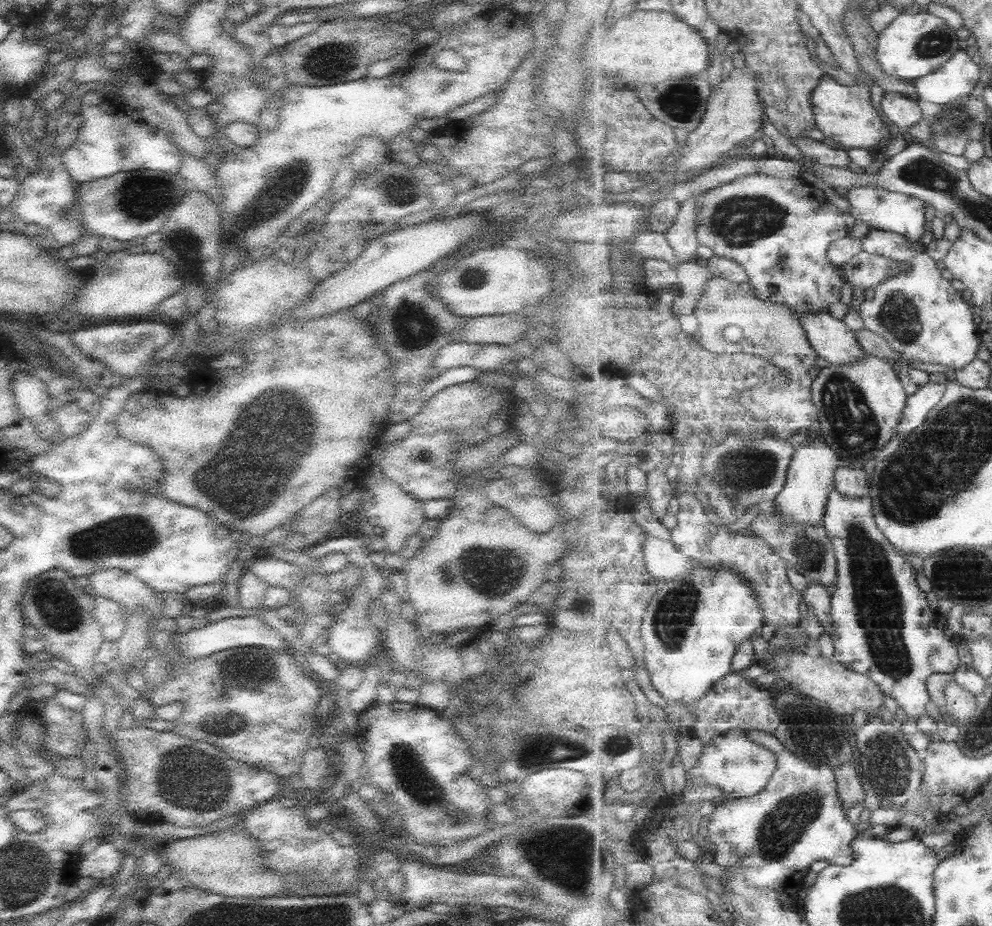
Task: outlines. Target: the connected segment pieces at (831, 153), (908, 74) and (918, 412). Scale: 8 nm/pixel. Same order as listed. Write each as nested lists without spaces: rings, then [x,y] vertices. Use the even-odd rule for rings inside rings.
[[[789,137],[788,139],[799,148],[800,152],[803,154],[802,159],[832,167],[845,167],[851,164],[849,152],[844,148],[831,148],[831,146],[827,146],[823,141],[821,142],[807,137]]]
[[[914,9],[901,13],[879,36],[877,62],[881,70],[912,82],[939,71],[957,51],[964,48],[964,44],[955,36],[955,29],[926,10]]]
[[[927,383],[920,391],[913,396],[909,396],[908,403],[904,409],[898,433],[907,438],[914,430],[917,430],[929,417],[932,409],[935,409],[945,395],[947,385]]]

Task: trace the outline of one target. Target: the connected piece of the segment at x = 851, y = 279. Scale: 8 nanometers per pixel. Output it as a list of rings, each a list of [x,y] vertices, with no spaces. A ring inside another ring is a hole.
[[[861,252],[853,256],[841,270],[846,283],[861,287],[871,293],[877,285],[896,277],[901,265],[889,258]]]

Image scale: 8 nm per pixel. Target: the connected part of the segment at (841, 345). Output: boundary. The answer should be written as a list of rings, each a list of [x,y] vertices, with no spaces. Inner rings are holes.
[[[810,312],[807,316],[801,315],[800,320],[823,364],[855,364],[866,356],[865,349],[857,342],[856,332],[831,312]]]

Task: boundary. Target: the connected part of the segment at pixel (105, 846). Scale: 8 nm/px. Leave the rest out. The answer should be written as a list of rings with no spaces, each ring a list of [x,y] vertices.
[[[104,840],[86,855],[81,856],[76,866],[78,877],[89,877],[100,882],[111,881],[117,875],[124,852]]]

